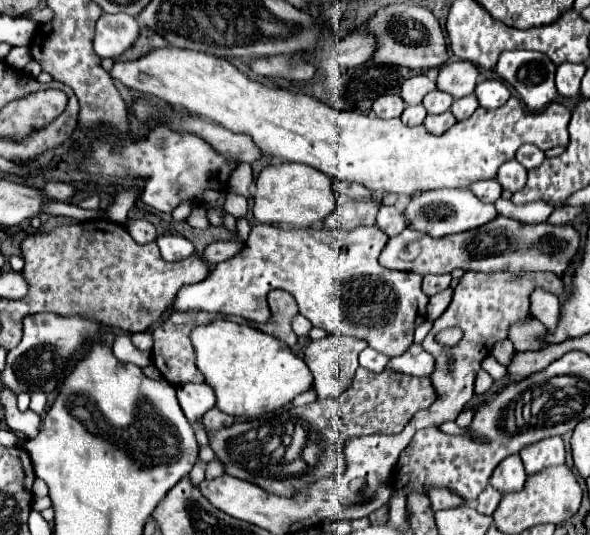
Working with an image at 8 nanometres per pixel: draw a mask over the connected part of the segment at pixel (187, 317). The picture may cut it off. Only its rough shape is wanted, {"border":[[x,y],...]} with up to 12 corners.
{"border":[[174,312],[154,332],[154,366],[174,386],[204,382],[188,334],[214,314]]}

